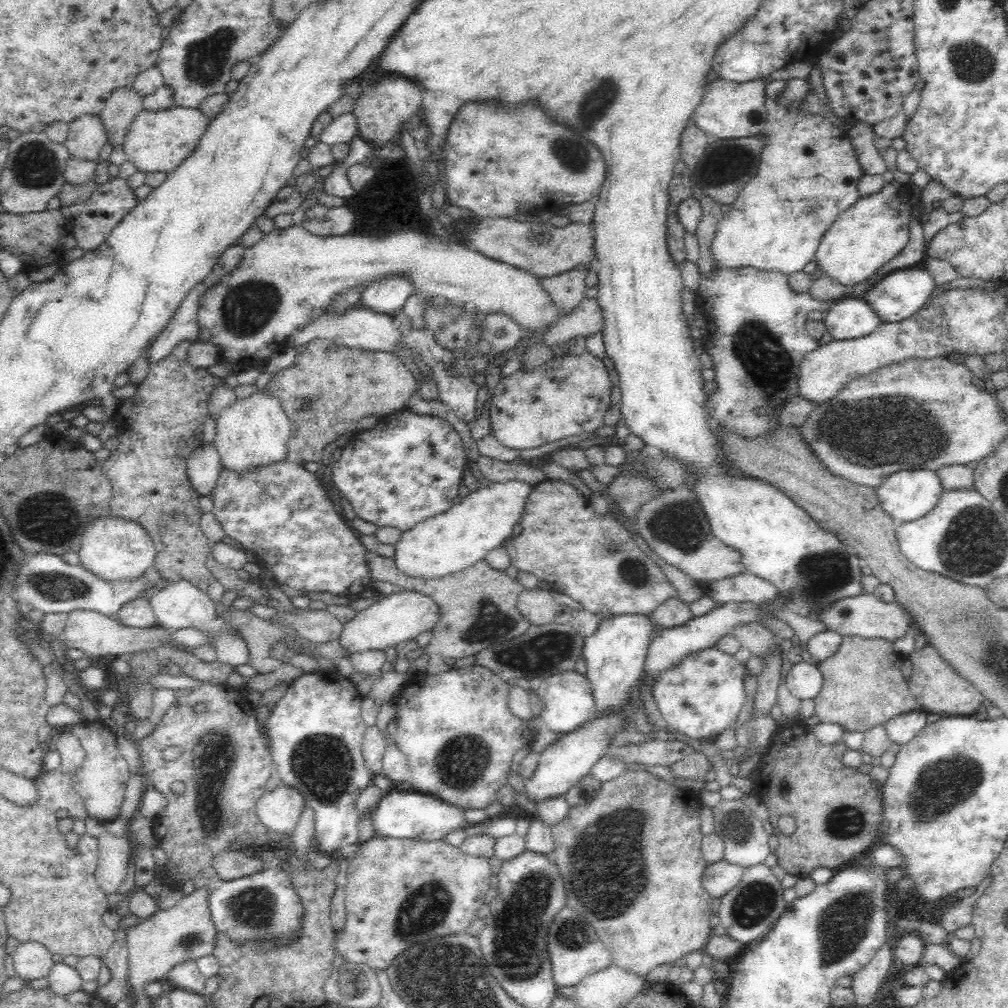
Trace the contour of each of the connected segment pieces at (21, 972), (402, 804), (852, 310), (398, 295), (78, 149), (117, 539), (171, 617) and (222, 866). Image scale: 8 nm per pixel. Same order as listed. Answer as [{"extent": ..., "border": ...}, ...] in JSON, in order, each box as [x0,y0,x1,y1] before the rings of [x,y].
[{"extent":[11,942,53,982],"border":[[[38,942],[15,943],[16,950],[11,954],[12,962],[18,975],[24,982],[47,978],[52,965],[53,954]]]},{"extent":[370,790,468,841],"border":[[[416,790],[392,791],[380,799],[374,810],[370,810],[371,824],[375,836],[392,838],[412,838],[421,841],[442,840],[449,832],[458,828],[468,828],[462,809],[442,801],[436,796]]]},{"extent":[823,298,881,341],"border":[[[842,298],[830,306],[823,322],[834,339],[846,341],[870,334],[881,320],[866,299]]]},{"extent":[357,276,415,314],"border":[[[394,276],[371,283],[361,293],[357,305],[369,308],[374,312],[394,314],[406,299],[415,292],[414,283],[410,277]]]},{"extent":[65,114,107,161],"border":[[[82,114],[69,123],[65,141],[70,157],[94,161],[107,143],[106,129],[98,114]]]},{"extent":[77,518,155,580],"border":[[[96,518],[84,530],[82,548],[77,550],[80,562],[86,570],[104,580],[136,580],[154,564],[155,549],[152,537],[140,523],[127,518]]]},{"extent":[149,580,250,668],"border":[[[176,580],[176,582],[170,582],[154,594],[149,599],[149,603],[154,610],[157,626],[163,627],[166,630],[196,628],[207,637],[207,645],[216,649],[218,661],[230,665],[232,668],[248,664],[250,651],[248,651],[246,641],[242,639],[240,632],[234,630],[225,618],[220,618],[217,615],[214,601],[210,599],[206,592],[196,588],[191,581]]]},{"extent":[212,848,265,881],"border":[[[232,848],[232,850],[224,850],[222,854],[218,854],[212,865],[222,880],[231,881],[260,872],[265,862],[260,857],[246,855],[242,848],[239,850]]]}]

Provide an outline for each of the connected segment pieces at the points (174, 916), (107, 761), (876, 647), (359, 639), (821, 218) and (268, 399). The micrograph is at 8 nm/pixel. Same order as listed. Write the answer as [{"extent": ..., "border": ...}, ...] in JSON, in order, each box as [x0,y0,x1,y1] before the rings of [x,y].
[{"extent":[127,886,216,995],"border":[[[204,886],[198,890],[187,890],[186,895],[172,908],[158,909],[149,919],[127,928],[128,947],[127,982],[130,993],[138,995],[149,982],[166,982],[166,976],[176,964],[187,960],[198,960],[212,955],[216,942],[214,926],[208,908],[212,888]]]},{"extent":[70,718,130,824],"border":[[[100,718],[92,722],[85,720],[70,728],[71,733],[80,741],[85,753],[82,769],[72,772],[70,776],[72,776],[76,792],[84,801],[88,816],[104,824],[119,816],[130,771],[129,765],[117,748],[117,734],[101,721]]]},{"extent":[813,636,920,733],"border":[[[844,636],[838,651],[817,664],[824,679],[820,694],[813,699],[819,722],[840,724],[844,732],[864,733],[876,724],[920,708],[901,672],[905,660],[906,655],[893,650],[886,640]]]},{"extent":[340,590,440,654],"border":[[[412,590],[386,595],[384,599],[377,600],[366,610],[357,612],[354,618],[343,624],[340,645],[352,654],[368,651],[385,651],[397,646],[412,644],[416,637],[425,631],[431,631],[440,620],[438,605],[428,596]]]},{"extent":[711,101,864,276],"border":[[[766,101],[767,108],[767,120],[766,129],[760,134],[765,139],[765,148],[762,150],[760,163],[756,176],[746,184],[742,186],[742,190],[739,190],[738,199],[732,204],[732,208],[729,212],[725,213],[725,216],[718,224],[716,234],[712,239],[711,251],[714,259],[714,269],[742,269],[745,267],[753,267],[757,270],[775,271],[786,276],[802,271],[808,262],[813,262],[818,245],[821,238],[824,236],[824,232],[828,230],[828,227],[839,217],[840,214],[850,209],[850,206],[854,206],[861,196],[858,191],[858,182],[864,171],[858,163],[857,154],[848,139],[848,134],[844,132],[840,127],[836,126],[831,117],[825,114],[812,114],[807,110],[799,110],[795,105],[780,106],[776,101]]]},{"extent":[213,388,291,472],"border":[[[257,388],[246,398],[235,398],[216,420],[216,434],[213,444],[218,451],[221,468],[236,472],[268,466],[284,461],[288,451],[291,422],[284,411],[279,398]]]}]

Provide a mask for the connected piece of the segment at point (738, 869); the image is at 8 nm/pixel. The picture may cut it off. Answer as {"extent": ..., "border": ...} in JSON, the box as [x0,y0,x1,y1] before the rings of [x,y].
{"extent":[703,859,744,898],"border":[[[724,859],[709,863],[703,872],[704,890],[712,898],[721,898],[741,880],[744,867],[726,862]]]}

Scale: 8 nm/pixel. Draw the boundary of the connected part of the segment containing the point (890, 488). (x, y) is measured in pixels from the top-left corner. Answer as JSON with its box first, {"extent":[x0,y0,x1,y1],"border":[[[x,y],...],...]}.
{"extent":[875,470,944,524],"border":[[[899,470],[888,476],[875,489],[880,506],[886,514],[889,514],[895,524],[912,522],[916,518],[922,518],[938,504],[940,494],[944,487],[940,482],[938,473],[933,470]]]}

